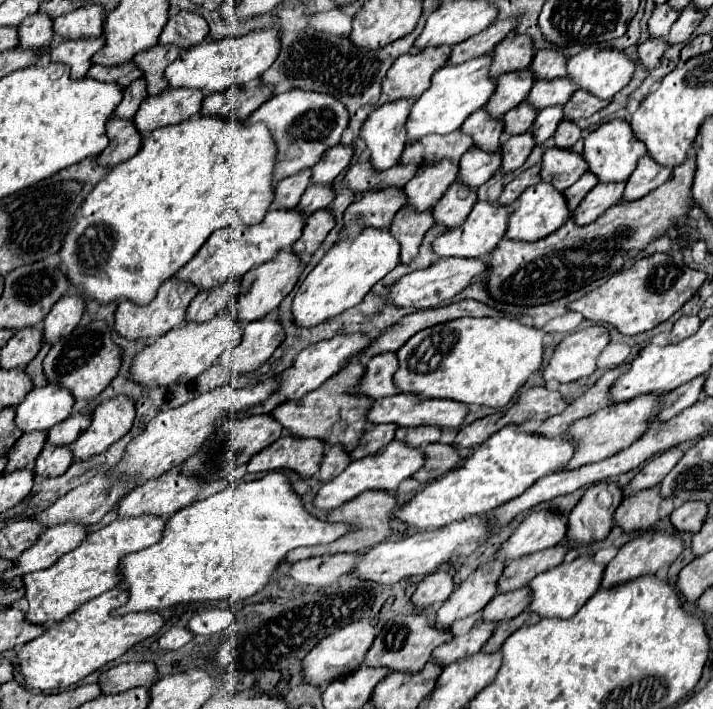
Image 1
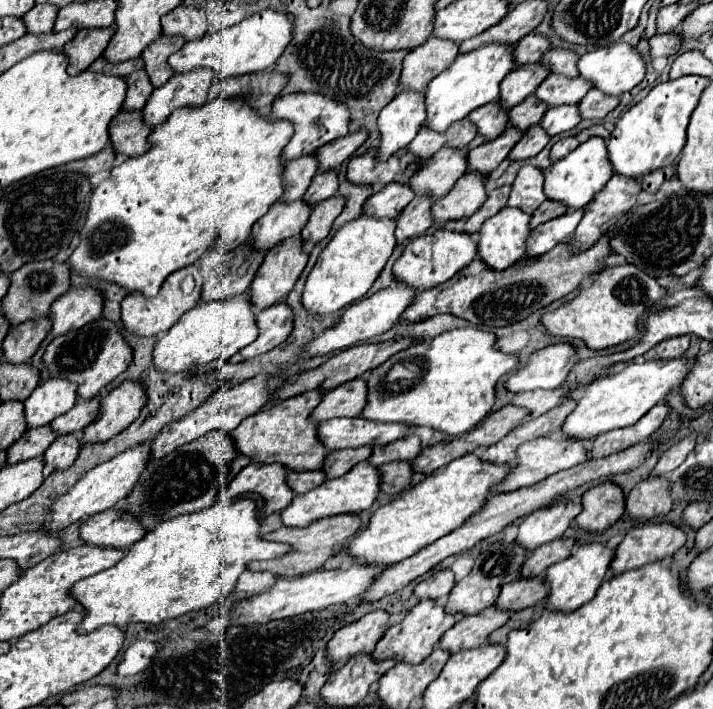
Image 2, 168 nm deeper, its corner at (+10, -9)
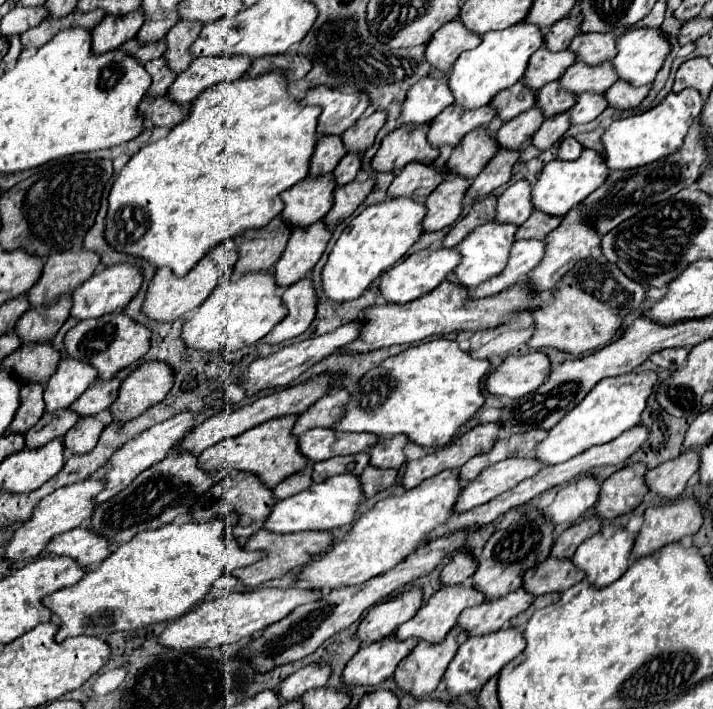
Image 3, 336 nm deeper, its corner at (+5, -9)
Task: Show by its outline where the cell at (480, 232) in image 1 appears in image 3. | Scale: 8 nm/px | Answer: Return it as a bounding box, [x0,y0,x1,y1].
[379,248,461,304]

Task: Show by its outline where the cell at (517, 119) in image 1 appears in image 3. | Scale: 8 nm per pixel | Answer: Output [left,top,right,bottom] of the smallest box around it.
[537,80,577,118]

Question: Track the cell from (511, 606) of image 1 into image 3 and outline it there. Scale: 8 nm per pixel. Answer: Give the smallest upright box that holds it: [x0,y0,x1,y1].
[523,556,585,596]

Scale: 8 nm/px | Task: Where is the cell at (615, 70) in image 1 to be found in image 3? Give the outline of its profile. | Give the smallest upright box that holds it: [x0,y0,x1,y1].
[613,28,671,86]

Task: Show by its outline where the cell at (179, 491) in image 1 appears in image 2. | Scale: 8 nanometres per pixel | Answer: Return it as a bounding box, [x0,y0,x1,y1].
[80,508,148,548]

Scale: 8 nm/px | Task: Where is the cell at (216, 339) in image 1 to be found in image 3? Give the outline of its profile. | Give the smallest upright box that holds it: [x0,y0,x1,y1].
[183,270,287,350]

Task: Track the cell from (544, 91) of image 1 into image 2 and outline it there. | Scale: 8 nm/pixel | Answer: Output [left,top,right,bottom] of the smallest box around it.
[534,74,592,106]

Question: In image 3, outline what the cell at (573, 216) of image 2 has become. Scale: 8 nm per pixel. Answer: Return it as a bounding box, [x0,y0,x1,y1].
[469,240,545,298]

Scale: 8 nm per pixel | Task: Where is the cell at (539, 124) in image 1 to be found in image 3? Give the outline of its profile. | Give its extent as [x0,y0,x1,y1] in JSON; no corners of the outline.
[569,92,607,124]

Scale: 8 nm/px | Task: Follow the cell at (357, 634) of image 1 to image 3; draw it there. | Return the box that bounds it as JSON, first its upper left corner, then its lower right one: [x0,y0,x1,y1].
[357,588,423,644]

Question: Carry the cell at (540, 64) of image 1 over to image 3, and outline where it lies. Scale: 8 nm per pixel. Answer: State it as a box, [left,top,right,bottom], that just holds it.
[569,32,621,64]

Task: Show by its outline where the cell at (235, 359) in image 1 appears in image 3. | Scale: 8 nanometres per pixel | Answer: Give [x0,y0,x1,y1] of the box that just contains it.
[263,276,317,344]

